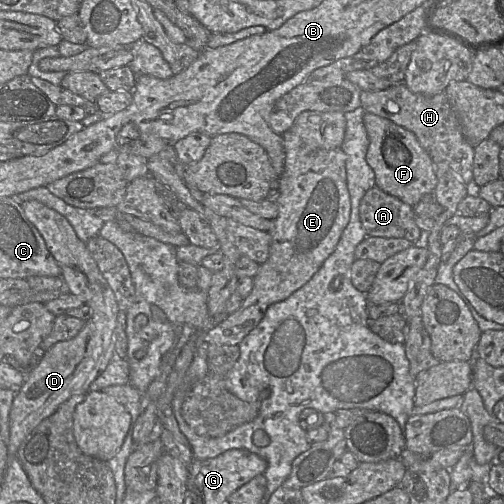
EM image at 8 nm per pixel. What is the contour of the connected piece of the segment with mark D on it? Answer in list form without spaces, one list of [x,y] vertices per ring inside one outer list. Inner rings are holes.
[[[37,200],[22,203],[22,208],[27,219],[37,228],[42,235],[46,246],[61,269],[61,278],[67,292],[81,297],[85,304],[92,310],[92,316],[85,322],[83,329],[72,339],[56,343],[44,352],[37,363],[25,373],[25,381],[16,392],[9,413],[10,436],[7,442],[8,461],[15,457],[21,443],[27,435],[44,419],[52,415],[59,406],[74,395],[86,394],[92,382],[106,369],[115,357],[114,330],[117,326],[119,313],[115,294],[103,277],[96,261],[89,252],[86,243],[77,236],[69,221],[55,210],[47,207]]]

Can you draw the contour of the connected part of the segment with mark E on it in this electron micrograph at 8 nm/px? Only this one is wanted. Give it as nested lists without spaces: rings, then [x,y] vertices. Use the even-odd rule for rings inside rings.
[[[291,130],[284,132],[282,137],[286,153],[285,167],[277,181],[277,189],[271,195],[277,203],[279,213],[273,220],[272,229],[268,231],[271,236],[268,259],[260,264],[257,274],[253,277],[253,288],[243,299],[241,306],[204,332],[202,341],[205,343],[239,345],[243,338],[259,324],[270,305],[287,299],[312,278],[335,250],[349,222],[350,196],[346,184],[346,156],[342,149],[306,148],[301,139]]]

